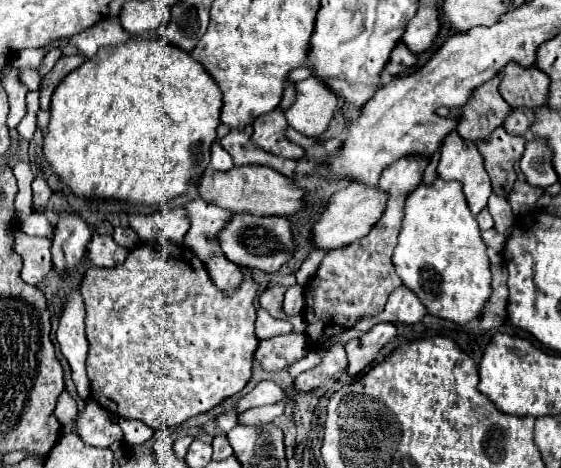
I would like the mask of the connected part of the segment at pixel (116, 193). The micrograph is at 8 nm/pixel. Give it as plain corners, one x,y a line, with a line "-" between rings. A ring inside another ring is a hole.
143,35
143,37
133,37
121,45
115,47
101,47
99,55
95,53
91,59
85,59
81,67
71,71
55,89
51,97
51,121
47,127
45,135
45,145
43,153
53,167
53,171
69,185
69,189
81,197
101,197
101,199
123,199
129,203
141,203
141,205
161,205
165,201
175,199
177,195
185,193
187,183
201,177
205,169
209,167
211,161
211,145
217,139
217,127
221,125
221,91
215,79
211,79
211,73
197,61
193,59
191,53
165,43
159,35

